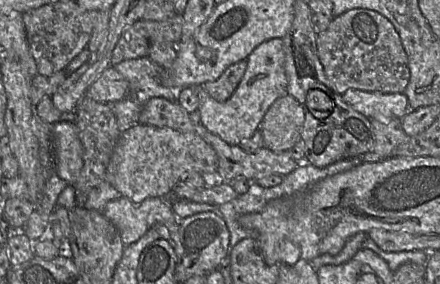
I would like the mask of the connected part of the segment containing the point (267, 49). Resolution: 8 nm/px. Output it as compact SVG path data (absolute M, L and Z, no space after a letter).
M273 38L258 45L247 57L247 68L238 87L226 101L220 102L197 87L201 124L211 133L231 145L250 138L260 128L269 107L280 97L287 94L288 79L284 67L285 55L283 40Z

